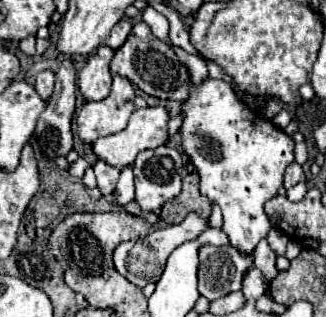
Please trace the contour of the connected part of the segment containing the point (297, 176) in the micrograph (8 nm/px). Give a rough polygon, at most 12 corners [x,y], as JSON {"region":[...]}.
{"region":[[297,162],[285,172],[285,188],[305,182],[305,172]]}

